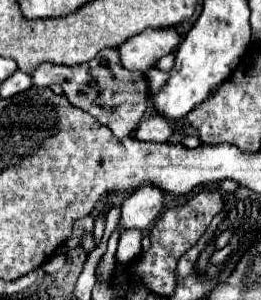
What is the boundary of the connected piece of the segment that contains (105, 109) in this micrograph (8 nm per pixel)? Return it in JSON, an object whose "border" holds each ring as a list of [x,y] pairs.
{"border":[[[104,48],[96,58],[92,58],[86,64],[78,66],[56,66],[56,64],[40,64],[32,72],[34,86],[52,86],[60,84],[64,88],[64,96],[74,104],[80,106],[84,112],[92,114],[100,124],[108,126],[116,138],[130,136],[132,130],[140,124],[144,118],[146,106],[148,106],[148,88],[144,74],[130,72],[120,66],[118,52],[114,48]]]}

